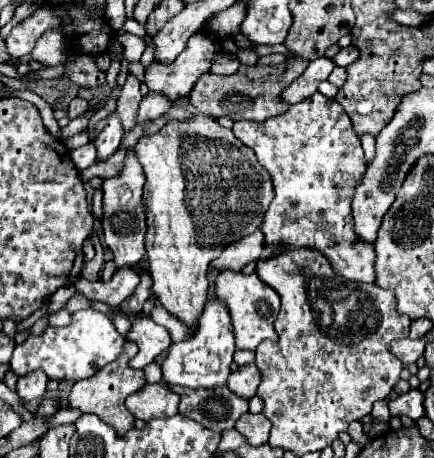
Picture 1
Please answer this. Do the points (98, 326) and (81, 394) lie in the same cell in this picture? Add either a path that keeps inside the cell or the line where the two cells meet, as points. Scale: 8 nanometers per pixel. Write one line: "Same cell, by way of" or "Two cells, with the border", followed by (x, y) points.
Two cells, with the border (75, 383), (85, 378), (92, 378), (93, 374), (96, 374), (103, 366), (109, 365), (113, 360), (116, 360), (123, 351), (126, 339)

